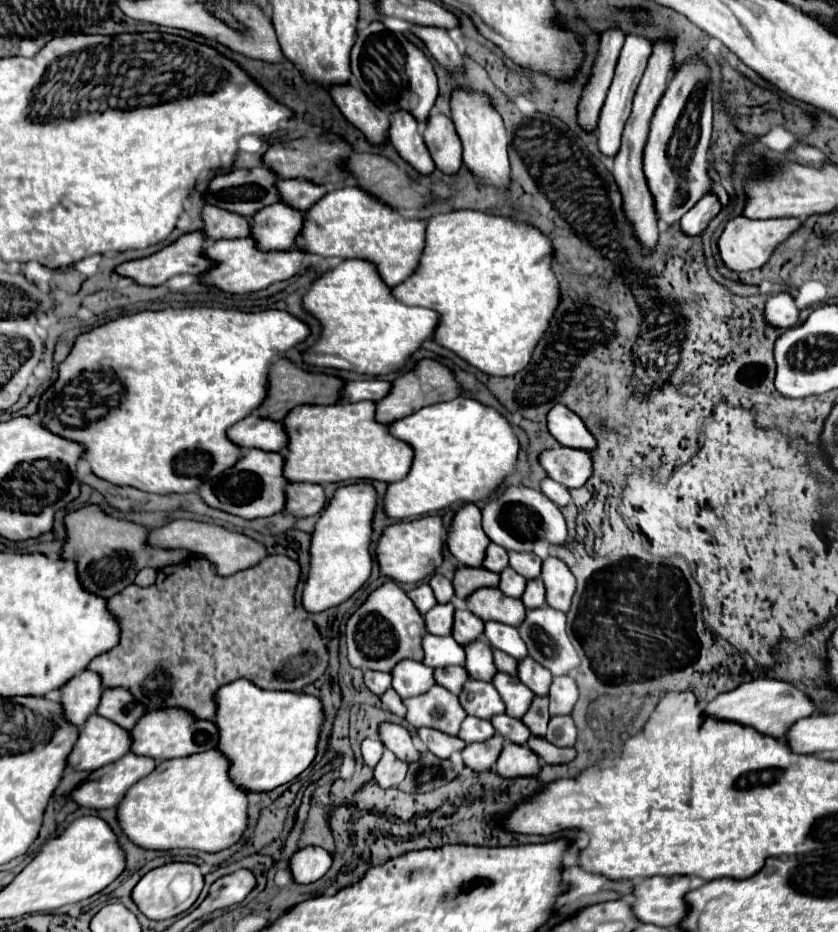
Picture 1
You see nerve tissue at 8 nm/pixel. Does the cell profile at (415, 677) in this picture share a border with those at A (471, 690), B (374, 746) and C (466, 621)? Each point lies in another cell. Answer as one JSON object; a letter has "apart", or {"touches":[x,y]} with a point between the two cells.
{"A":"apart","B":"apart","C":"apart"}

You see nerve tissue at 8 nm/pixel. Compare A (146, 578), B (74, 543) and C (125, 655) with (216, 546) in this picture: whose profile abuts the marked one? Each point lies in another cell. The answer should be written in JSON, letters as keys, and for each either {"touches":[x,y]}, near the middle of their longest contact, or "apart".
{"A":"apart","B":{"touches":[166,547]},"C":{"touches":[233,572]}}

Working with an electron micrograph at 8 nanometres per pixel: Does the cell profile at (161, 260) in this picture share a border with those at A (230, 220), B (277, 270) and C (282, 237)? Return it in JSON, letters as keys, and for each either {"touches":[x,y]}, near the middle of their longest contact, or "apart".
{"A":{"touches":[204,234]},"B":{"touches":[209,257]},"C":"apart"}

